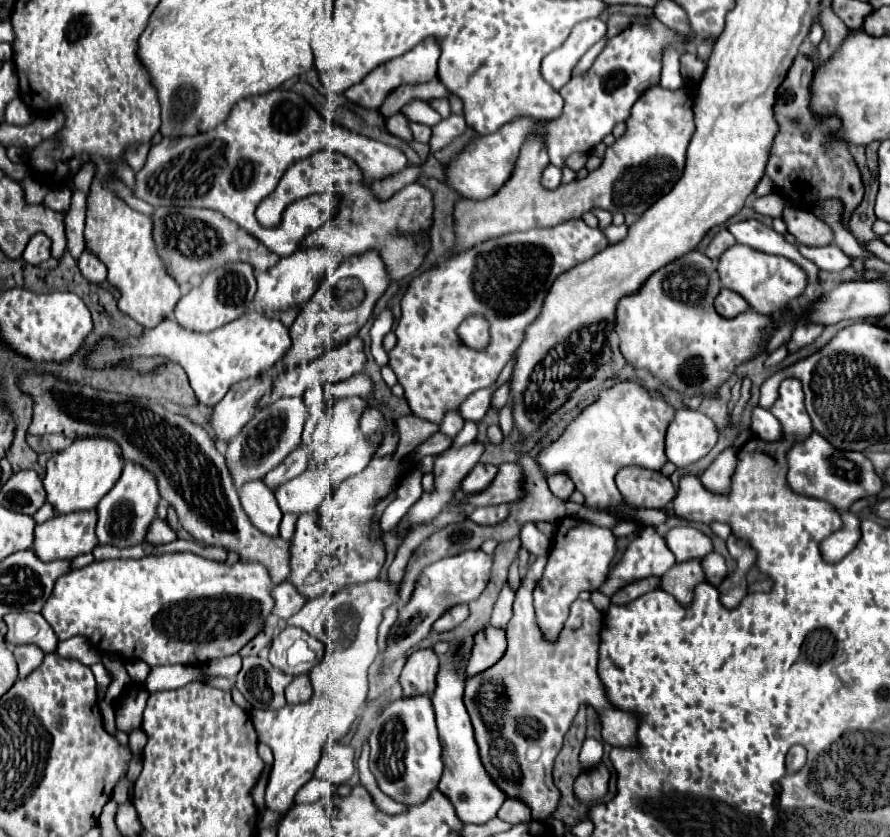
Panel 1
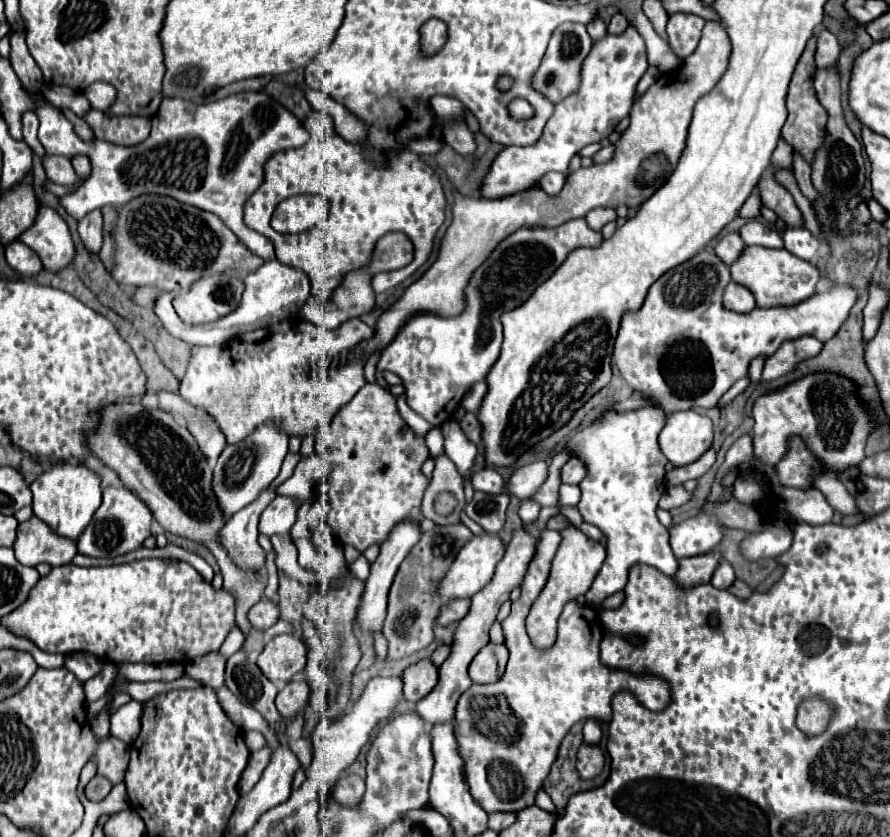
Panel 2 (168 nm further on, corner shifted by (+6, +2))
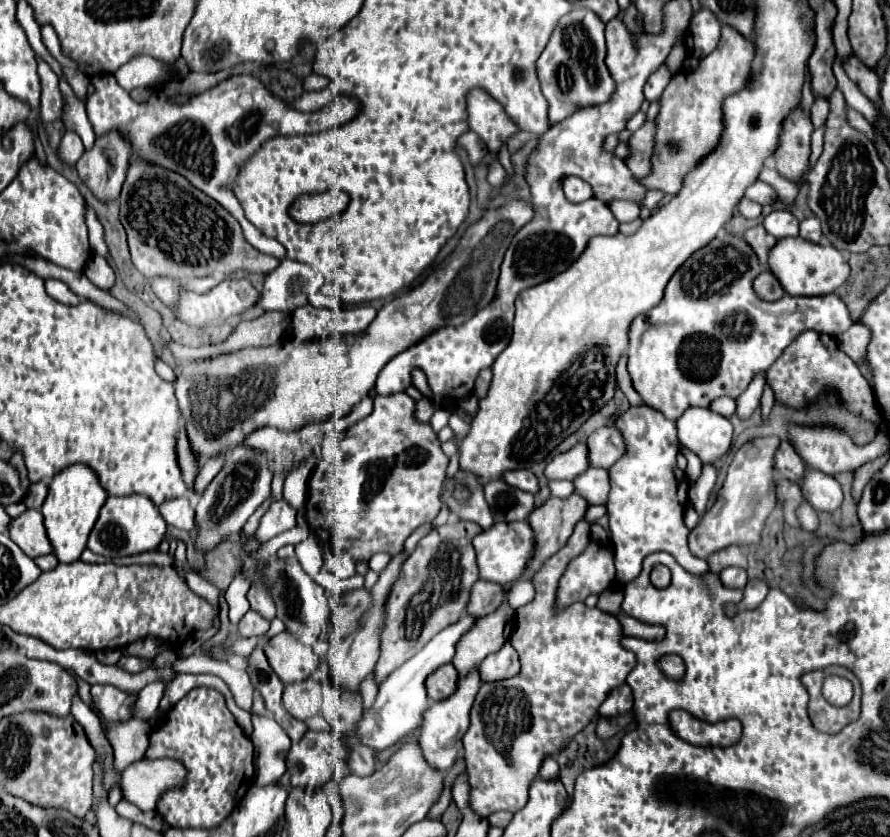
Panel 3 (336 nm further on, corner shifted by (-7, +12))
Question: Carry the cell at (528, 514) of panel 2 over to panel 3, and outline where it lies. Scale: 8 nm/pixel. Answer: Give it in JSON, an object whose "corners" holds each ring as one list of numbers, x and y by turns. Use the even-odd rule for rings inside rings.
{"corners":[[551,481,549,487,551,487,551,495,559,499,565,499,573,493,573,481]]}

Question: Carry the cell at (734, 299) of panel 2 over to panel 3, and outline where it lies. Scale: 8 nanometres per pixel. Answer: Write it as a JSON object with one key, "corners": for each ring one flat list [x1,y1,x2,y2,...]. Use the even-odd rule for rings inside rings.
{"corners":[[763,271,757,279,755,279,755,293,763,299,763,301,777,301,785,295,785,289,781,287,781,283,777,281,777,277,771,271]]}

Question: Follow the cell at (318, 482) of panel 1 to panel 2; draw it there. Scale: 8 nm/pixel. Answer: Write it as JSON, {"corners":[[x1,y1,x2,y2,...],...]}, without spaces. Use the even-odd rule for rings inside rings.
{"corners":[[276,495,276,499,266,507,260,517,260,533,264,535,288,535,296,523,300,503,294,497]]}

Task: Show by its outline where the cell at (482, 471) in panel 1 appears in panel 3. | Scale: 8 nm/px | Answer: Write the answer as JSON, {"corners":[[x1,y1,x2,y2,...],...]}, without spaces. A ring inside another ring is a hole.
{"corners":[[517,469,517,471,511,471,511,473,505,473,503,475,503,479,509,483,509,485,513,485,513,487,517,487,517,489,521,489,521,491,527,491,527,493,537,493,539,491,539,479,529,471,529,469]]}

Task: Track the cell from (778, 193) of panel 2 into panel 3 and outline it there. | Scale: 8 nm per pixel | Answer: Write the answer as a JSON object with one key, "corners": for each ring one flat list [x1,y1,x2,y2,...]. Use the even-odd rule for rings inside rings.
{"corners":[[799,103,783,121,783,129,779,135,779,145,775,151,775,167,777,171,791,179,799,181,807,169,809,155,811,155,811,113,803,109]]}

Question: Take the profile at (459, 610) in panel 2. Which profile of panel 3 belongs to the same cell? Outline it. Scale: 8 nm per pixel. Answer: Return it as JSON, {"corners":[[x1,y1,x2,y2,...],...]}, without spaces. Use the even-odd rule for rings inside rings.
{"corners":[[479,579,471,589,471,601,467,613,475,613,475,617,485,617,501,607,503,597,505,597,503,585]]}

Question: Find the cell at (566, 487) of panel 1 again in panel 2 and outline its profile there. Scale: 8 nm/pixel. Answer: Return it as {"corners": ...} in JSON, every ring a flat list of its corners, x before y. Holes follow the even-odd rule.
{"corners":[[572,457,560,471,560,481,562,483,568,483,568,485,576,485,582,481,582,477,586,475,586,467,580,459]]}

